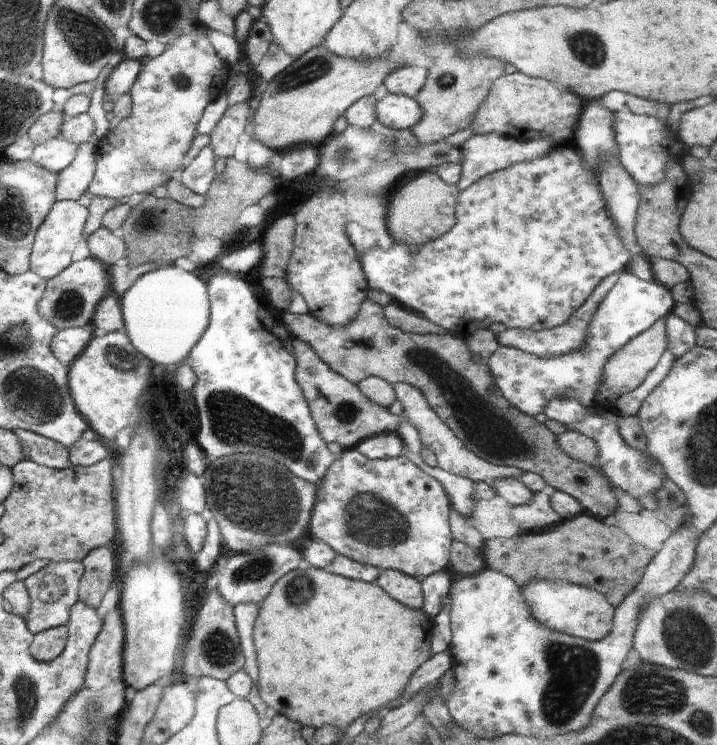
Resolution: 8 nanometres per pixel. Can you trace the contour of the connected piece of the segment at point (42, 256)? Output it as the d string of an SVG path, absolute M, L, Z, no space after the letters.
M57 200L38 228L30 255L30 271L50 280L72 263L74 248L83 239L82 232L88 218L88 209L74 201Z

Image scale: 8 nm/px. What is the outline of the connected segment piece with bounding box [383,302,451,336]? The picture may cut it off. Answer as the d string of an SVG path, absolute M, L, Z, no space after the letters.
M390 302L383 307L383 313L386 320L397 329L407 333L417 333L418 335L433 335L435 333L450 335L444 328L437 327L436 324L428 322L420 314L406 310L394 302Z

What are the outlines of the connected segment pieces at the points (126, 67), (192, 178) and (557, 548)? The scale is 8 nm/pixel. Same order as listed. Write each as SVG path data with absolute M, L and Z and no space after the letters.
M121 57L117 60L105 78L105 94L108 98L117 98L123 94L128 94L136 78L142 70L143 62L134 59Z
M212 144L204 146L200 150L200 154L183 168L181 183L192 190L192 192L206 195L214 188L214 178L216 178L216 171L214 166L216 154L214 154L214 148Z
M588 512L543 531L522 532L506 540L485 540L481 549L485 566L506 574L520 588L534 580L564 580L599 592L614 608L636 588L655 554L654 550L628 538L620 528L606 526Z

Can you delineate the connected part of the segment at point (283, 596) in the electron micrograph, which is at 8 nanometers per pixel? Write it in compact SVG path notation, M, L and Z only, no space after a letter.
M316 568L294 569L287 572L272 588L272 592L264 598L258 616L256 617L255 627L253 630L254 646L258 652L258 686L260 686L260 696L262 700L274 708L278 714L286 716L292 722L302 722L306 726L322 728L322 726L334 726L334 728L346 728L354 720L358 720L364 714L376 714L380 708L388 706L390 702L396 702L402 692L406 690L408 678L412 672L416 672L416 666L422 666L430 656L432 656L431 642L434 630L433 619L426 617L426 612L421 608L408 610L396 600L392 600L384 590L380 590L376 584L366 584L358 580L348 580L342 576L334 576L326 570L316 570Z

